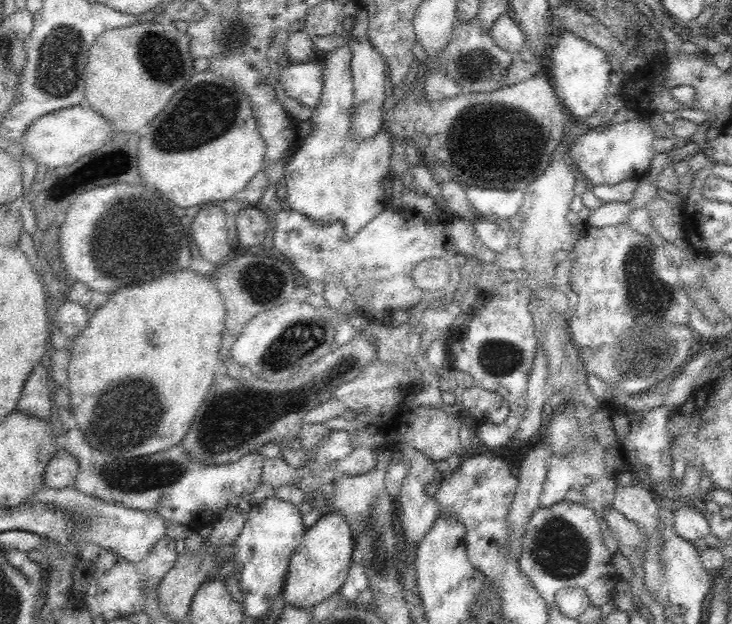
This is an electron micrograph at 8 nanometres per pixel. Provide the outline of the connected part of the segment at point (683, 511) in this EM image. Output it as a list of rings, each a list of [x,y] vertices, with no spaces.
[[[680,503],[676,505],[676,509],[672,513],[674,532],[680,538],[691,543],[698,543],[702,536],[710,533],[710,527],[705,516],[695,508]]]

